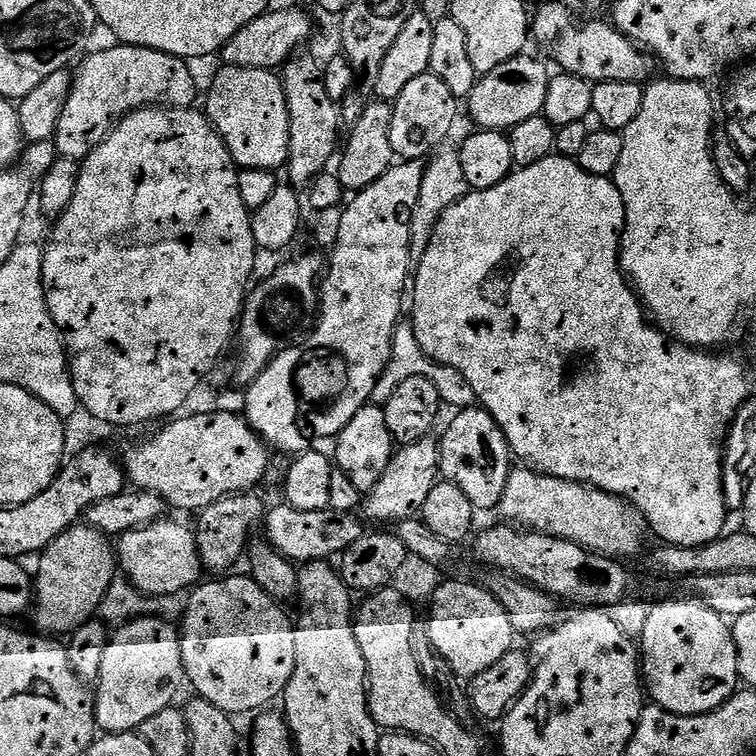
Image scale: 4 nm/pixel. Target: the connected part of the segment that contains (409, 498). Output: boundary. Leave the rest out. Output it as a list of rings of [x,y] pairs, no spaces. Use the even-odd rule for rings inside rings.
[[[425,438],[397,447],[393,451],[390,466],[386,466],[386,474],[378,478],[378,486],[374,486],[363,501],[363,515],[369,521],[392,520],[391,522],[415,517],[423,509],[430,490],[438,482],[439,462],[440,450],[435,439]]]

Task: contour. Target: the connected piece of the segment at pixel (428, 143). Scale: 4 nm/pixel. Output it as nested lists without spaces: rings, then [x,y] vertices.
[[[426,71],[418,78],[412,79],[406,90],[402,90],[402,94],[398,94],[392,104],[388,133],[393,157],[400,160],[424,160],[431,157],[443,145],[440,143],[447,138],[448,131],[456,120],[456,104],[458,97],[450,94],[442,78]]]

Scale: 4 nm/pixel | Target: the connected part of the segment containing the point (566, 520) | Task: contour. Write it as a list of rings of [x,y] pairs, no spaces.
[[[527,466],[513,467],[498,512],[508,519],[505,521],[515,522],[525,529],[557,536],[590,552],[599,552],[601,556],[613,558],[638,555],[644,532],[646,536],[644,515],[622,497],[612,496],[589,484],[544,476]]]

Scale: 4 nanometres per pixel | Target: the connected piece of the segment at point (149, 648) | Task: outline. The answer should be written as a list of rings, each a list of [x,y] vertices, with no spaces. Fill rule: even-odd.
[[[160,616],[131,620],[109,639],[102,658],[100,678],[94,688],[97,729],[104,734],[136,732],[146,718],[154,718],[158,710],[173,707],[172,699],[185,680],[177,625],[167,624]]]

